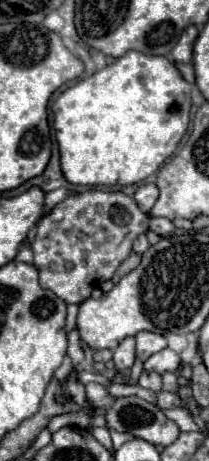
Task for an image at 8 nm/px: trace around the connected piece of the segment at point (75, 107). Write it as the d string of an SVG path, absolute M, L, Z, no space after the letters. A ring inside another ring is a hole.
M126 52L90 78L66 88L52 104L60 166L66 180L74 186L128 186L152 176L172 156L188 130L192 106L190 90L192 86L180 76L174 62L164 56L146 56L142 52Z

